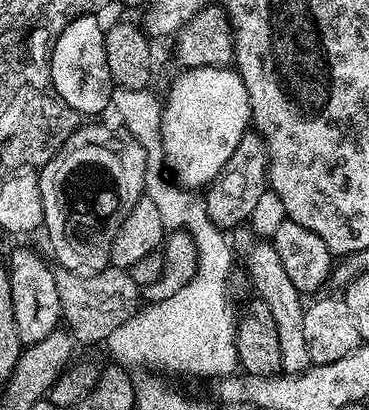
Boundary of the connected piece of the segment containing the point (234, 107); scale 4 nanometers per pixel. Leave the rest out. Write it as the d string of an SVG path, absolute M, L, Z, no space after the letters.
M231 66L190 67L179 73L162 103L164 162L175 182L204 189L215 181L238 141L249 132L250 97L242 77Z

